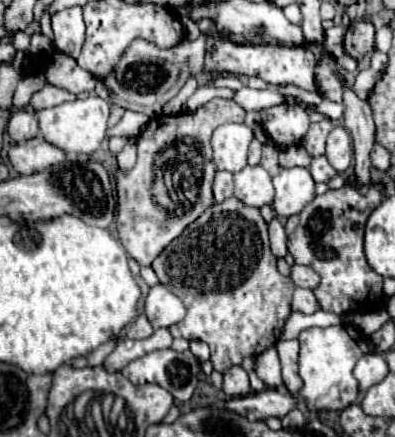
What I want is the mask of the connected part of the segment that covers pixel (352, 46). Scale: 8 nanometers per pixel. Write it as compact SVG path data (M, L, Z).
M352 21L346 33L346 49L358 61L374 51L374 25L368 21Z

